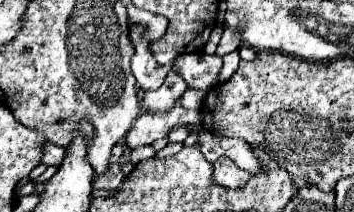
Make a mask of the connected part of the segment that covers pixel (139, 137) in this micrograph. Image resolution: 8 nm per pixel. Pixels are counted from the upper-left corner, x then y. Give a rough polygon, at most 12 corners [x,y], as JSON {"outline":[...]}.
{"outline":[[180,107],[144,111],[126,135],[130,149],[152,145],[174,125],[200,123],[198,111]]}

